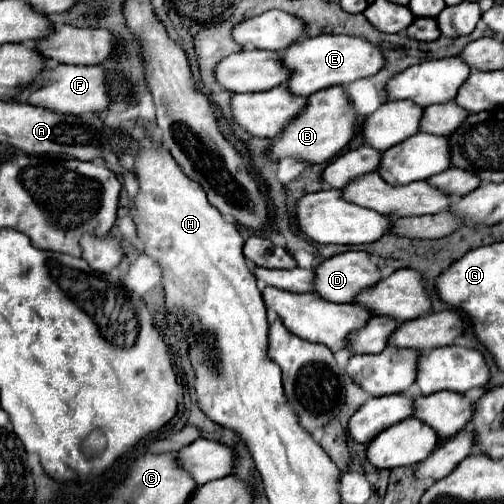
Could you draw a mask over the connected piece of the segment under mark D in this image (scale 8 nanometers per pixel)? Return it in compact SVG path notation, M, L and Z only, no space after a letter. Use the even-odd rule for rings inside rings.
M365 251L325 259L315 271L315 293L331 303L351 303L359 291L379 281L379 269Z

